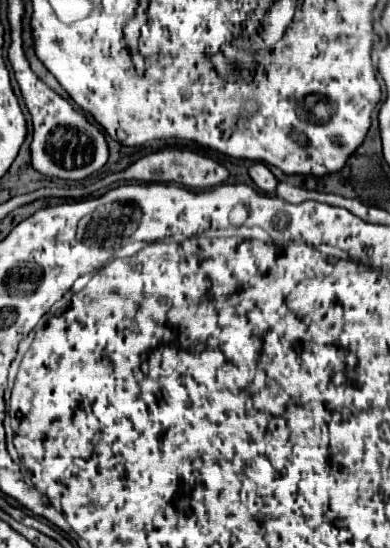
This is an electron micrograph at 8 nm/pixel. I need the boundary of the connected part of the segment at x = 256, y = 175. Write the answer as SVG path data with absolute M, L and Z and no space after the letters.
M253 164L249 168L249 176L251 180L255 182L255 186L267 194L273 194L275 188L277 188L277 180L275 176L271 174L271 170L265 166L265 164Z

